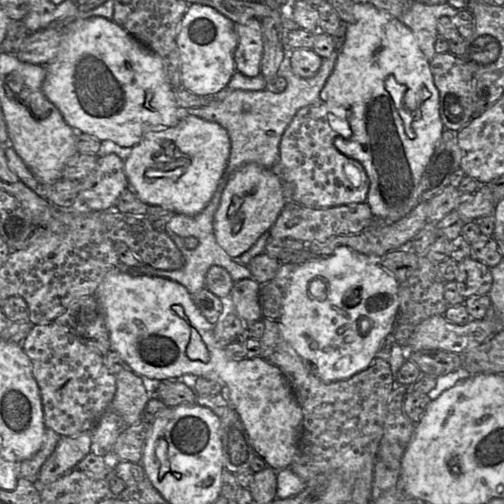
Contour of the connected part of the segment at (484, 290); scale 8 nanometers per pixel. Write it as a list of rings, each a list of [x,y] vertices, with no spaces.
[[[470,257],[458,263],[455,282],[463,298],[488,294],[492,281],[491,268],[483,263]]]

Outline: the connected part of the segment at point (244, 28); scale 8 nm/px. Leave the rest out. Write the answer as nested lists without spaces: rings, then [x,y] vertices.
[[[260,20],[235,24],[237,46],[234,55],[235,71],[246,77],[260,74],[263,56],[263,33]]]

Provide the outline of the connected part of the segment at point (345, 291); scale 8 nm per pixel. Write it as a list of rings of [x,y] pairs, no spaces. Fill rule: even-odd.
[[[339,246],[330,256],[298,265],[291,274],[278,320],[281,334],[310,372],[323,382],[349,379],[367,369],[378,357],[382,342],[390,338],[399,308],[399,284],[373,257]]]

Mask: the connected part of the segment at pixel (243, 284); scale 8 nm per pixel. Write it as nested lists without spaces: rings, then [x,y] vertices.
[[[241,279],[234,283],[229,294],[234,304],[234,311],[245,324],[262,319],[262,311],[259,302],[260,286],[255,279]]]

